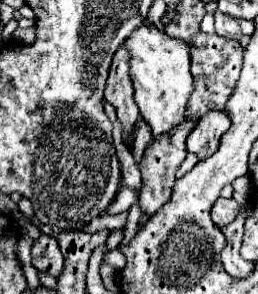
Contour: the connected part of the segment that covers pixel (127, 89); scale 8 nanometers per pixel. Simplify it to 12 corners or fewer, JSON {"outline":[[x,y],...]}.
{"outline":[[119,45],[109,69],[105,101],[115,105],[123,129],[139,119],[127,69]]}

